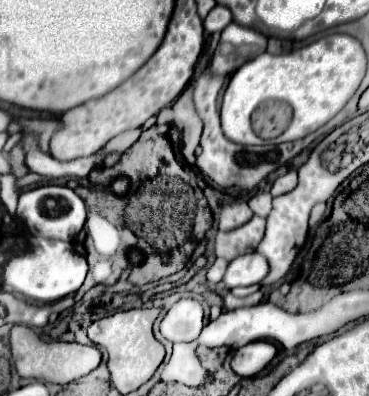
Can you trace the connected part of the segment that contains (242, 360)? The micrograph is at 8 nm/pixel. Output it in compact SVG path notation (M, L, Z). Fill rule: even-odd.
M254 341L240 347L232 357L232 369L240 377L252 377L260 373L276 355L276 347L268 341Z

